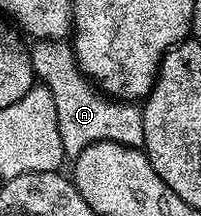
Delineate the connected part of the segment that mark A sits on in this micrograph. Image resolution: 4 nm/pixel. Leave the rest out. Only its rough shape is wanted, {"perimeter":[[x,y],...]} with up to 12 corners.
{"perimeter":[[66,40],[28,48],[70,158],[144,146],[142,106],[102,92]]}

